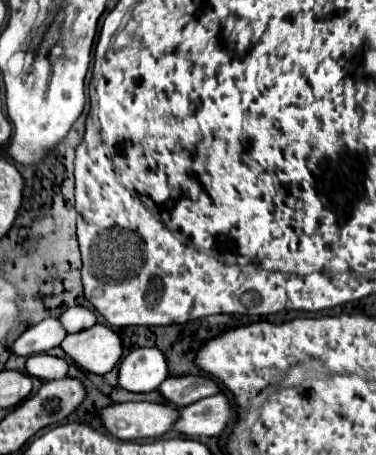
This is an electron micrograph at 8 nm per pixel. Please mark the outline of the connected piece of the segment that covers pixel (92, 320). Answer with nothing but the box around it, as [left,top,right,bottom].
[62,306,96,334]

